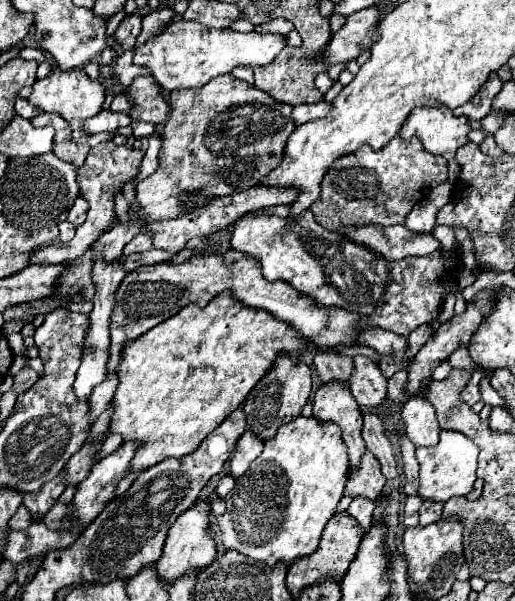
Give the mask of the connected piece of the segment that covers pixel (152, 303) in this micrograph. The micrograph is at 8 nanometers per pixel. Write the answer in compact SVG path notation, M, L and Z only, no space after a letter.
M230 249L230 253L224 255L204 255L204 257L188 257L184 263L170 265L170 263L158 263L154 267L138 267L136 271L128 273L114 295L114 307L110 315L110 357L106 363L106 379L92 391L90 395L90 419L96 421L96 417L108 407L110 399L116 393L118 387L118 363L122 359L122 349L128 341L138 339L158 323L170 319L176 315L182 307L188 303L196 303L204 307L210 303L216 295L224 291L232 291L236 299L246 303L248 307L258 307L270 311L274 317L294 325L304 333L304 337L312 339L318 347L332 347L332 345L356 345L364 343L372 349L376 349L382 357L380 371L386 379L390 379L396 371L402 371L410 365L410 359L404 359L404 353L408 349L408 339L398 337L396 333L386 333L382 329L354 329L358 325L360 313L344 313L342 309L330 309L318 303L312 303L306 295L298 293L292 285L286 285L284 281L266 281L256 265L254 259L246 257L244 253L238 253Z

